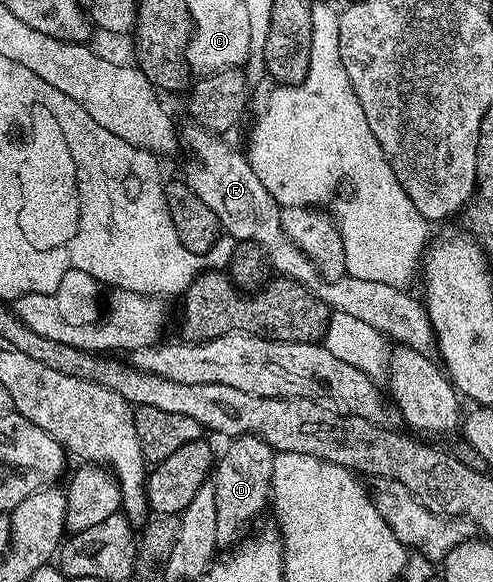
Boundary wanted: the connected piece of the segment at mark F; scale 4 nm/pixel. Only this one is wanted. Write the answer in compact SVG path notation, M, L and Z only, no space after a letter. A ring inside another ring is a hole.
M192 128L187 130L186 133L184 130L183 133L184 144L186 141L189 144L190 151L193 152L193 162L186 167L183 180L185 184L191 187L191 191L195 191L195 195L199 195L199 199L203 199L203 203L207 203L207 207L211 207L211 211L215 211L222 230L226 234L230 233L234 242L251 240L251 242L257 243L265 253L270 270L274 274L290 277L295 283L307 287L323 304L329 306L332 312L355 315L355 319L360 319L362 323L375 327L375 331L384 333L390 342L407 345L409 348L426 355L434 352L435 338L429 316L424 304L418 298L416 301L412 297L412 292L399 287L387 287L387 283L370 283L368 279L355 279L348 275L334 281L324 280L315 267L315 263L311 263L311 259L307 259L307 255L303 255L303 251L299 251L299 247L295 247L295 243L289 240L287 231L283 231L282 206L278 205L276 199L271 195L271 191L267 191L267 187L263 187L263 183L259 183L259 175L255 175L255 171L251 171L248 156L242 150L240 153L239 150L232 149L225 142L228 140L224 136L210 133L208 129Z

